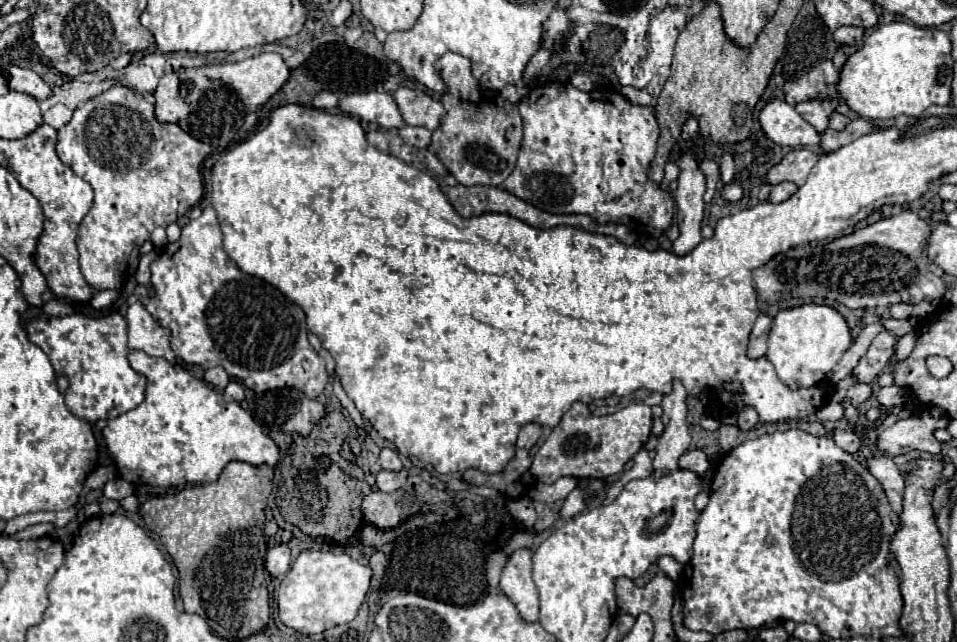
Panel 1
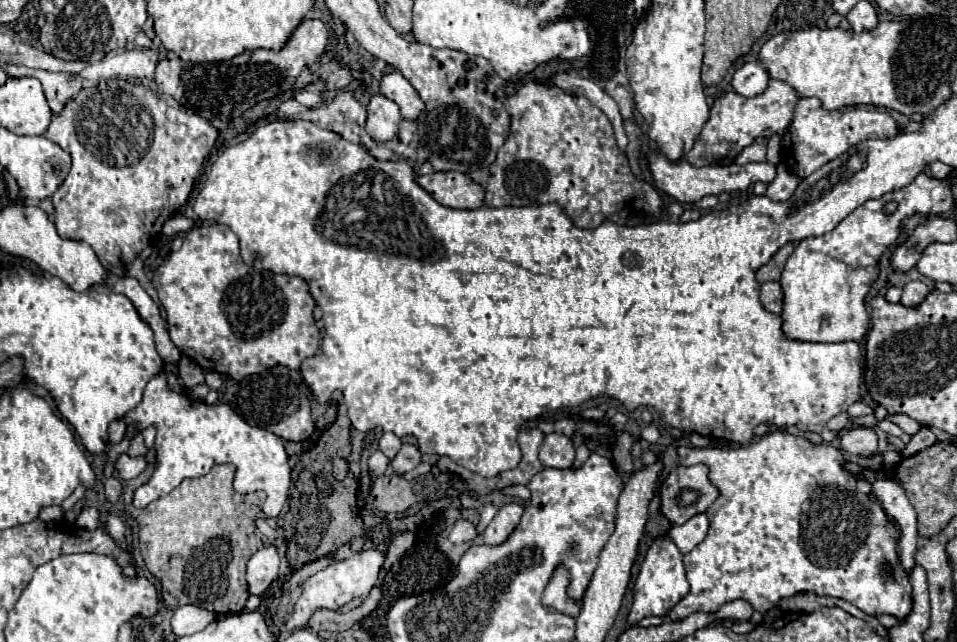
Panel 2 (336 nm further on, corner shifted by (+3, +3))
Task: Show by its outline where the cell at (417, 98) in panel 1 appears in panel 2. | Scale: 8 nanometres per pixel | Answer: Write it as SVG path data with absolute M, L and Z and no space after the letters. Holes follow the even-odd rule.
M394 70L382 78L380 92L398 104L402 118L406 118L406 120L416 120L420 116L420 112L424 110L422 98L398 70Z

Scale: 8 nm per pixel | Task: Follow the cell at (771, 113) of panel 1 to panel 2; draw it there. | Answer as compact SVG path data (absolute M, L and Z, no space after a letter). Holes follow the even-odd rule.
M746 62L732 76L732 88L744 98L752 98L752 96L760 96L760 92L764 92L764 88L768 86L768 80L770 80L770 76L764 66L760 66L758 62L756 64Z

